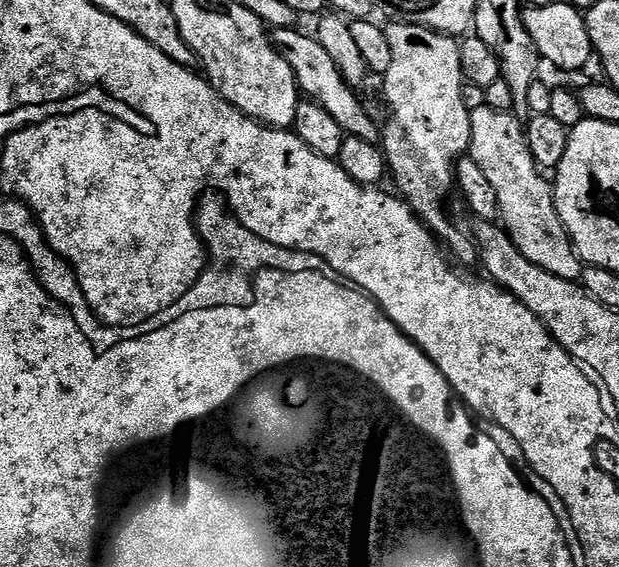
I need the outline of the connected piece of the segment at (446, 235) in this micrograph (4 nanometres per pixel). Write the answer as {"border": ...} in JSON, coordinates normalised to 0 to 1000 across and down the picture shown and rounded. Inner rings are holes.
{"border":[[[637,41],[624,46],[628,83],[635,88],[635,118],[617,131],[619,164],[625,169],[625,185],[638,205],[638,220],[651,233],[651,250],[640,263],[625,263],[622,282],[630,310],[638,310],[643,346],[662,362],[672,383],[703,413],[711,427],[724,425],[738,451],[748,453],[759,439],[763,427],[729,392],[714,362],[727,340],[732,340],[732,300],[737,284],[743,282],[761,259],[761,199],[745,182],[745,153],[750,150],[745,125],[745,97],[733,63],[703,58],[679,44]]]}

